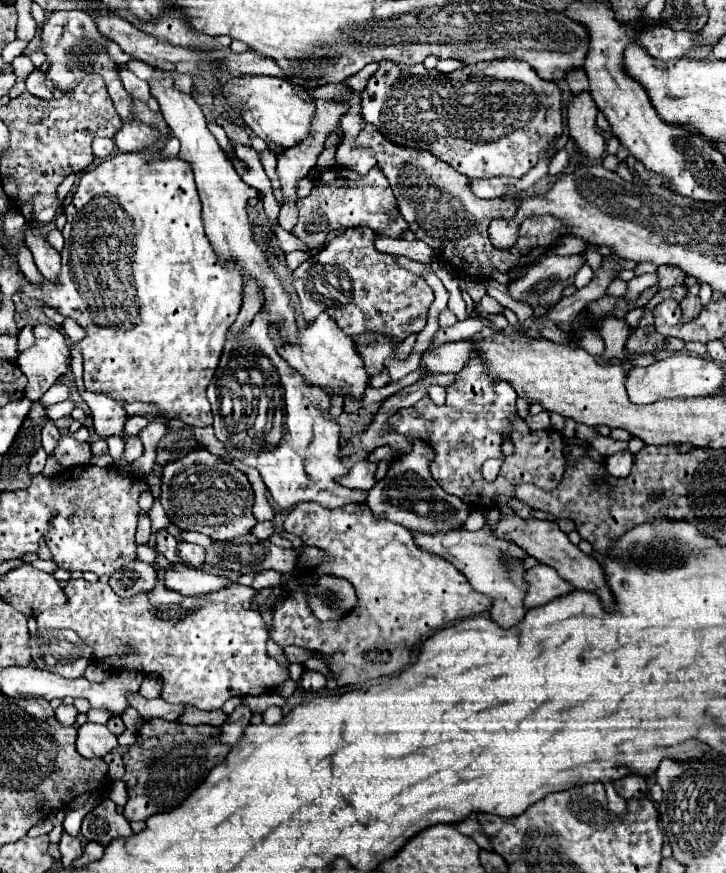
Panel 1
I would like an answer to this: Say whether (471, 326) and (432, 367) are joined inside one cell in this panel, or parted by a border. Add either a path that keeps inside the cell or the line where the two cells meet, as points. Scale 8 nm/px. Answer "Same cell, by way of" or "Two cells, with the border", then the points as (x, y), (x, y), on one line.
Two cells, with the border (427, 353), (434, 351), (435, 349), (437, 349), (437, 347), (442, 347), (443, 345), (445, 345), (445, 343), (454, 343), (464, 340), (473, 341)

